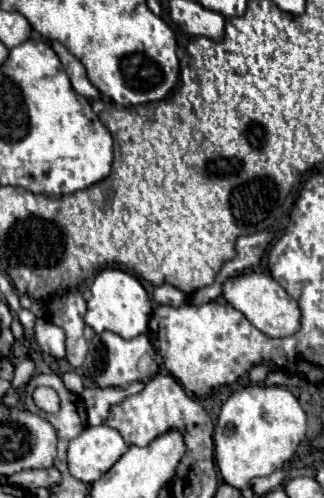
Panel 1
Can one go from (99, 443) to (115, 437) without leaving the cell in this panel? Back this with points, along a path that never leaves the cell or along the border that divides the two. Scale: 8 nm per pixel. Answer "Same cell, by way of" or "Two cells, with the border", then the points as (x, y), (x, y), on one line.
Same cell, by way of (107, 434)

